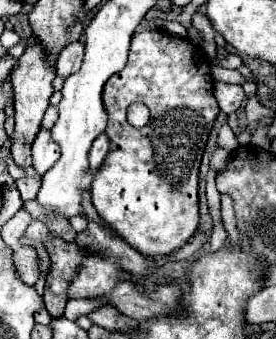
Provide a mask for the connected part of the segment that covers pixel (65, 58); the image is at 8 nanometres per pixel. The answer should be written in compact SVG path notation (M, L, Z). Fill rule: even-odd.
M74 41L74 43L66 45L66 49L62 49L62 53L58 55L56 73L60 77L68 77L68 75L76 73L82 65L82 57L84 57L84 43L82 41Z

